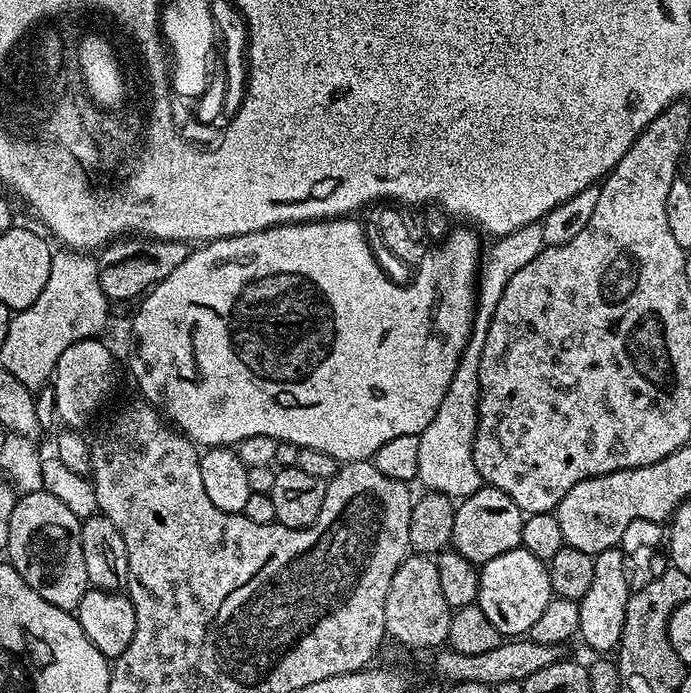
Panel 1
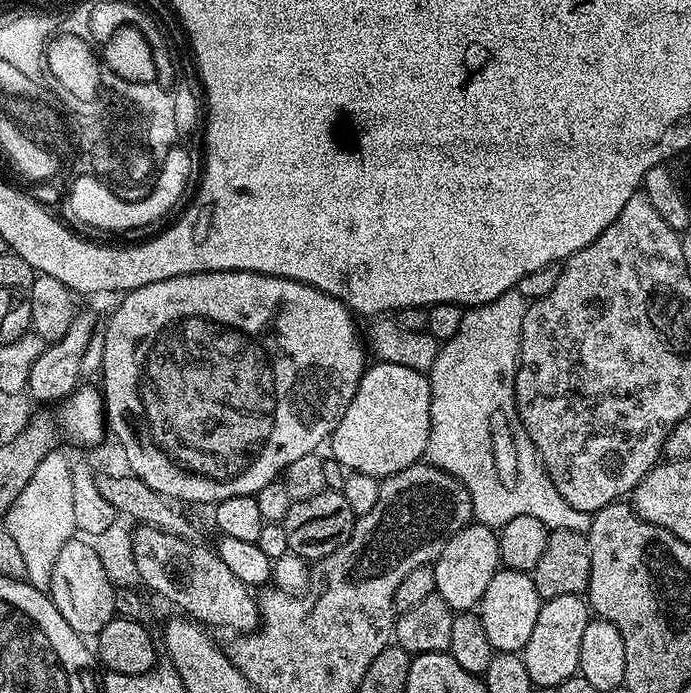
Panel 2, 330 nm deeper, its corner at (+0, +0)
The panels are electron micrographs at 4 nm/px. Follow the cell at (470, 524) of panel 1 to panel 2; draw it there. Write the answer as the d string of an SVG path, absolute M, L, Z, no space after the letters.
M470 522L465 528L455 532L450 542L446 542L446 546L440 551L431 567L434 570L436 583L435 595L441 596L446 606L452 608L453 613L473 611L486 594L490 578L494 578L494 574L502 567L497 529Z

